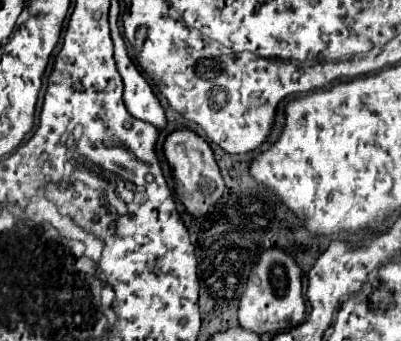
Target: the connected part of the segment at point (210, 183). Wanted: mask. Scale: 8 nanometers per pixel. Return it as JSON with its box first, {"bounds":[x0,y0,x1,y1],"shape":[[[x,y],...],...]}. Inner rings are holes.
{"bounds":[164,128,224,216],"shape":[[[178,128],[178,130],[170,132],[164,140],[164,156],[174,174],[176,196],[182,200],[186,210],[192,216],[206,214],[218,202],[220,194],[224,192],[224,182],[222,182],[222,176],[220,176],[220,170],[214,160],[210,144],[202,136],[198,136],[194,130]]]}

